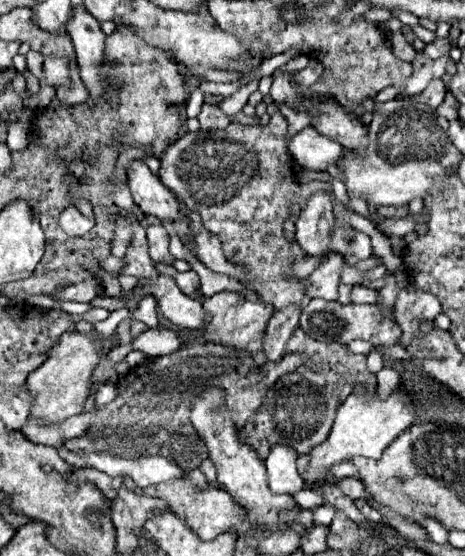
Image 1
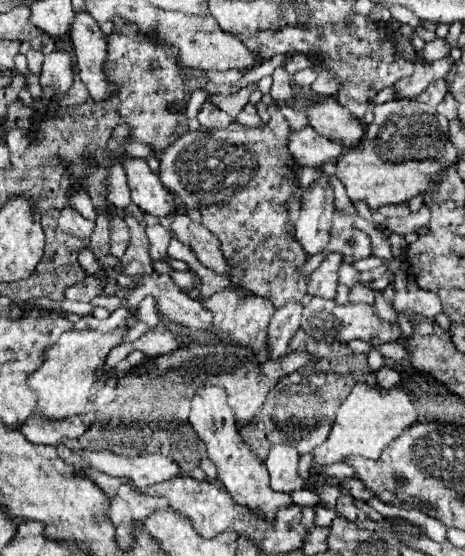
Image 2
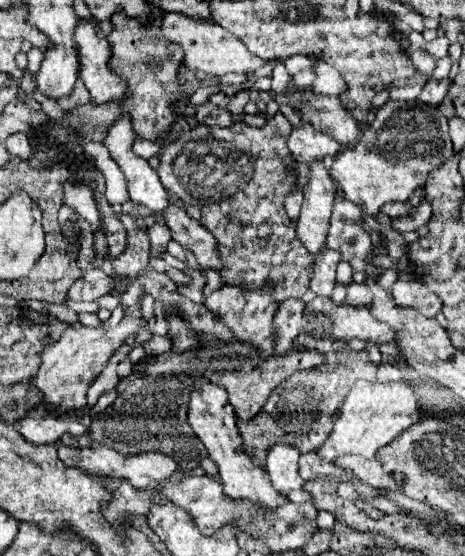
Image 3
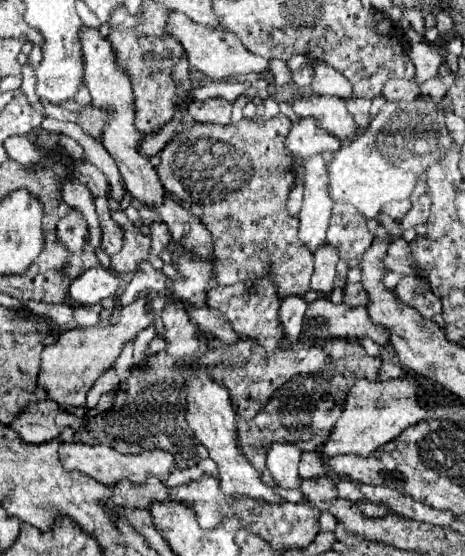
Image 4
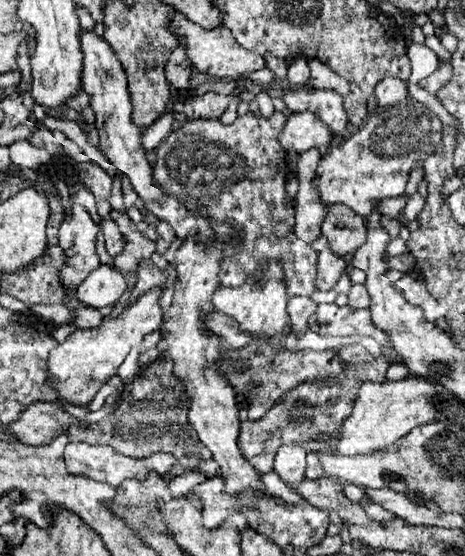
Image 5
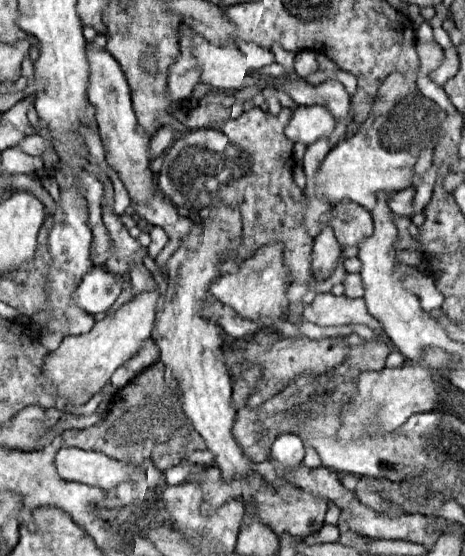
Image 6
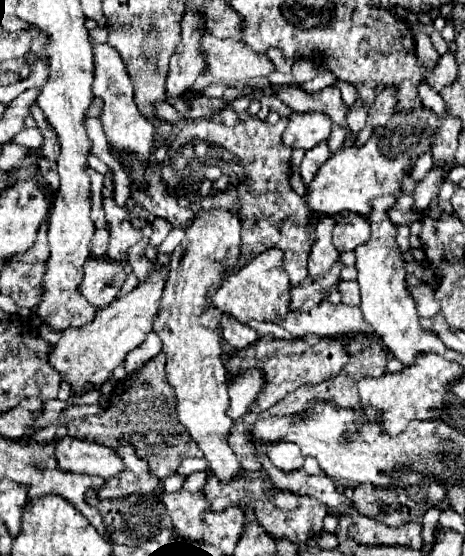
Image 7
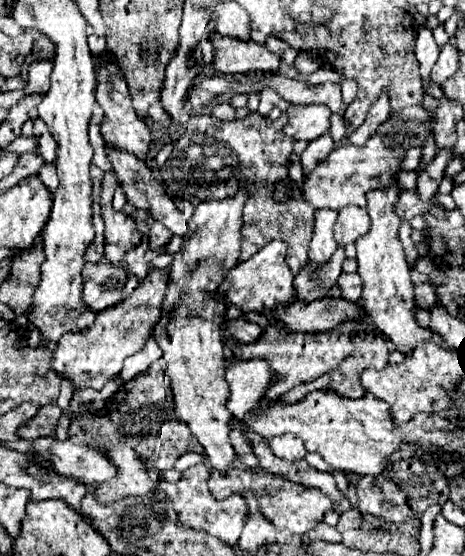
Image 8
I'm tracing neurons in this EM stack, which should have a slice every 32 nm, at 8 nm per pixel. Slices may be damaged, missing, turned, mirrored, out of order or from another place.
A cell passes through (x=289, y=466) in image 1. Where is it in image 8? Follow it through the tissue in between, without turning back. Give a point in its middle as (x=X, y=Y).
(x=289, y=447)

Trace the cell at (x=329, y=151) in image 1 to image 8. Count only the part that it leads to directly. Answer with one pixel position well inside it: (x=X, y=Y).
(x=303, y=124)

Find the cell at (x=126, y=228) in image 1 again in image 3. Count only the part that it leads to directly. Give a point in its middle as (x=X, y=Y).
(x=116, y=233)

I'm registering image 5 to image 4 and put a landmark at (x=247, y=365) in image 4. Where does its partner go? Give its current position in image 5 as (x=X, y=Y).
(x=252, y=367)

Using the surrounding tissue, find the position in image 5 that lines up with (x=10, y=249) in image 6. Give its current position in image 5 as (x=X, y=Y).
(x=17, y=243)

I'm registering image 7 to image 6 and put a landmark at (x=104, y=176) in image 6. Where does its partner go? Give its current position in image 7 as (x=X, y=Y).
(x=106, y=168)

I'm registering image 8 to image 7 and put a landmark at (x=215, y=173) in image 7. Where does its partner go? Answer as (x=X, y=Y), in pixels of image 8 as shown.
(x=216, y=167)

